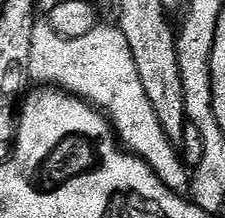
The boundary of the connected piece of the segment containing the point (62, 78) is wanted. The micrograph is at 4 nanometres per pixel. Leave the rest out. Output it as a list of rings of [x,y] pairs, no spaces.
[[[48,21],[35,24],[35,33],[31,33],[31,69],[30,80],[37,85],[52,85],[54,88],[76,95],[84,99],[90,107],[97,108],[109,120],[113,134],[117,136],[122,148],[130,155],[137,155],[167,185],[167,189],[178,193],[188,192],[189,175],[178,148],[170,142],[159,125],[159,117],[155,117],[155,109],[151,109],[151,101],[147,101],[147,93],[143,93],[143,85],[139,85],[139,69],[135,69],[135,57],[131,57],[131,45],[127,45],[127,37],[123,37],[120,27],[116,25],[98,25],[87,33],[87,37],[59,37],[55,29],[51,29]]]

